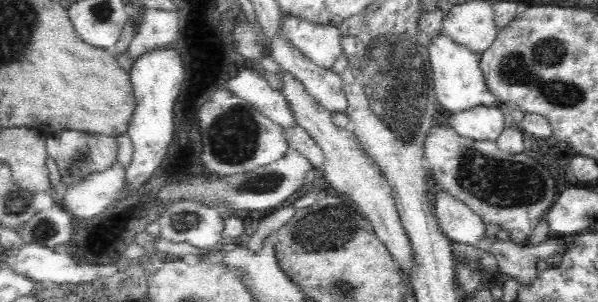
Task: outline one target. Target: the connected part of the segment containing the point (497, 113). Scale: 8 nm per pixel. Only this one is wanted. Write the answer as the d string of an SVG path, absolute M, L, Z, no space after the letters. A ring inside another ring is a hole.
M500 105L476 106L475 109L463 110L463 113L450 114L448 125L465 138L497 142L505 128L505 112Z

